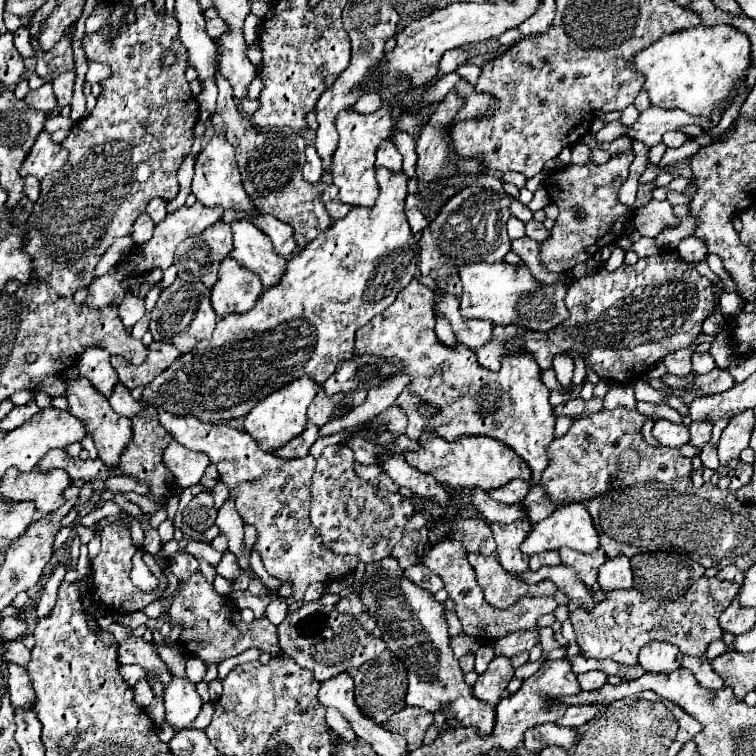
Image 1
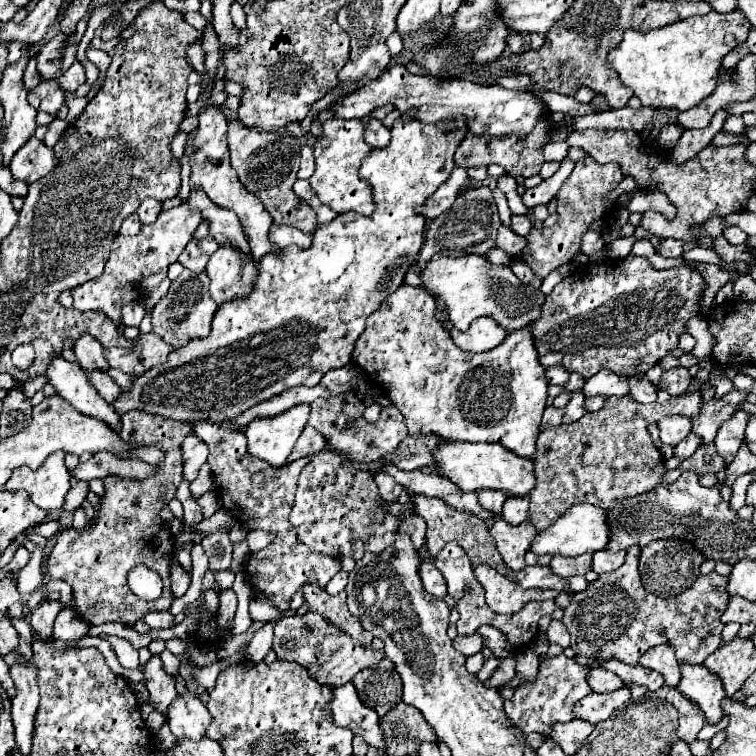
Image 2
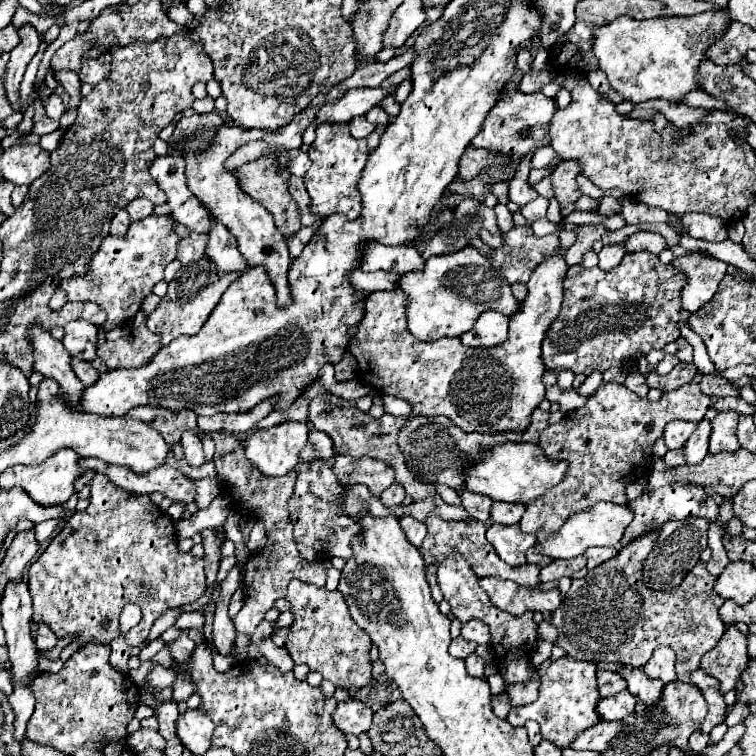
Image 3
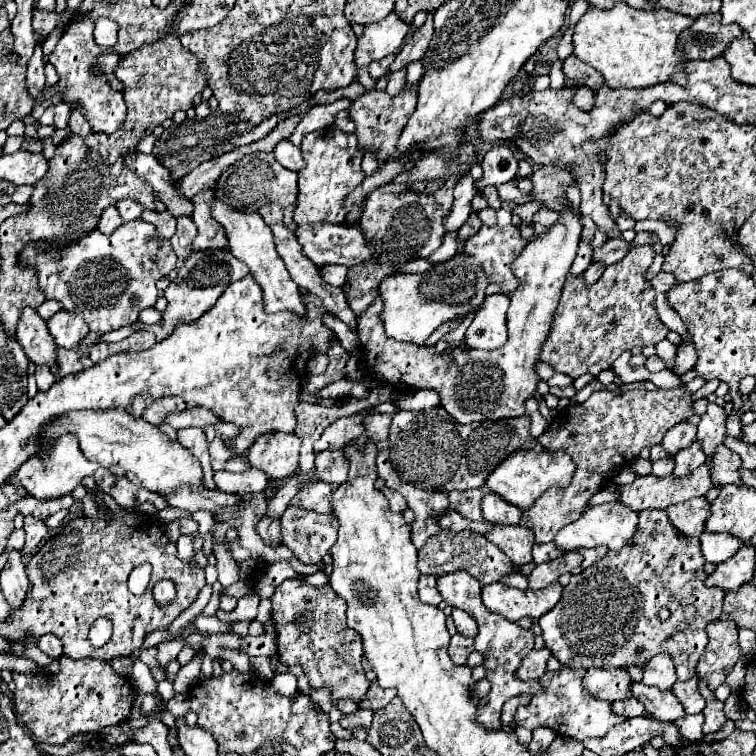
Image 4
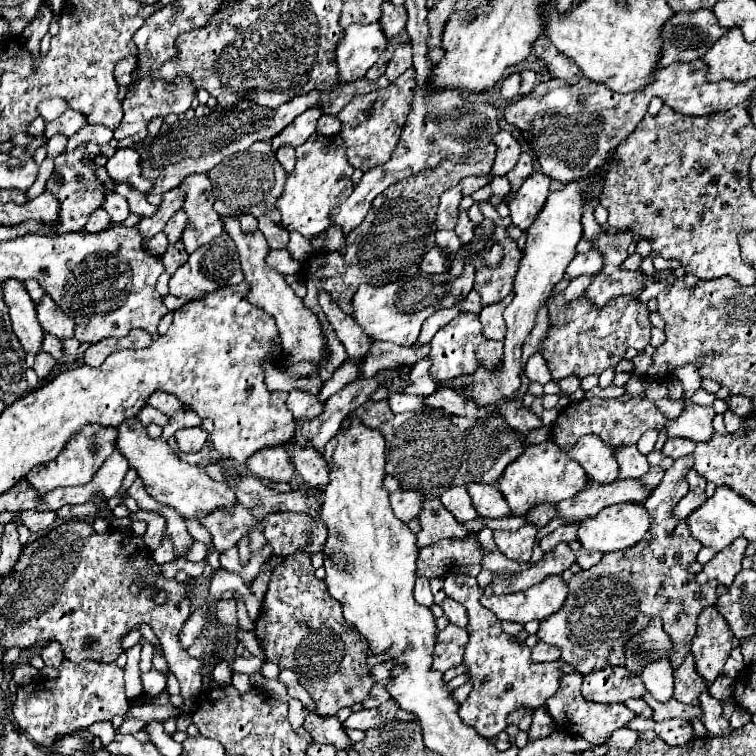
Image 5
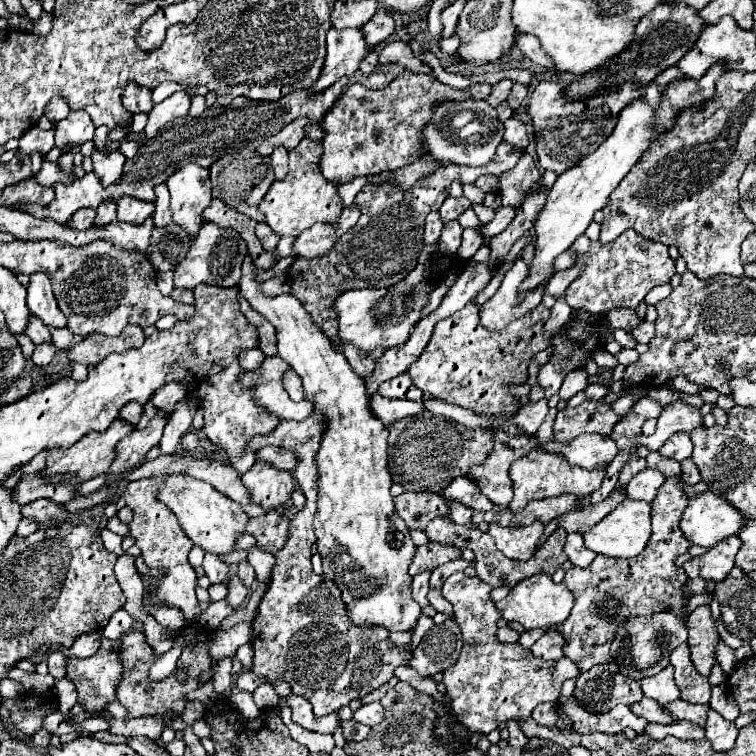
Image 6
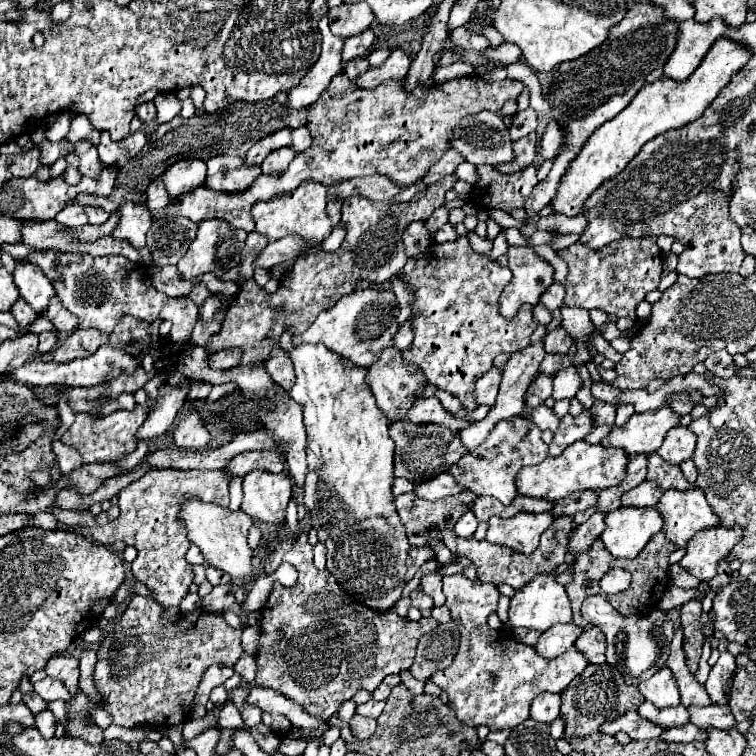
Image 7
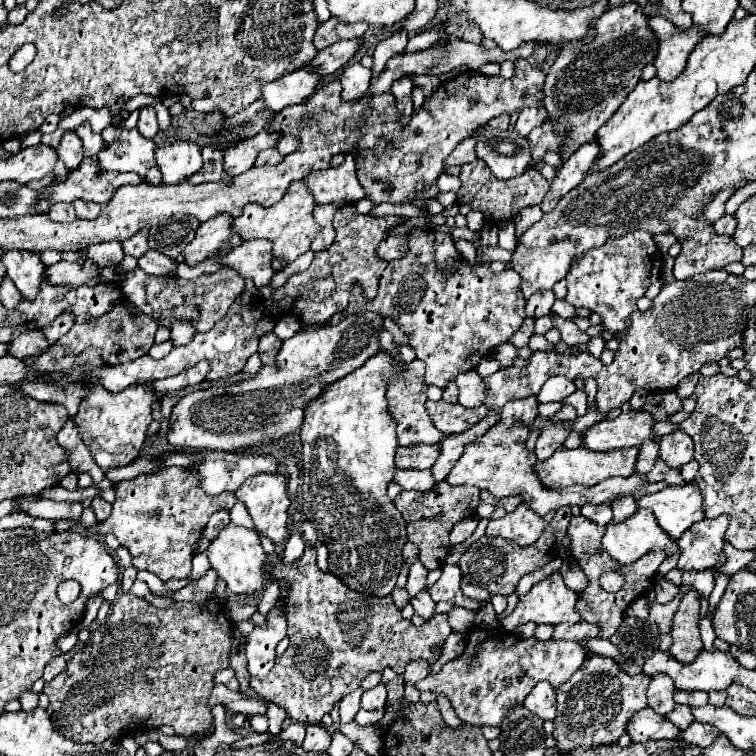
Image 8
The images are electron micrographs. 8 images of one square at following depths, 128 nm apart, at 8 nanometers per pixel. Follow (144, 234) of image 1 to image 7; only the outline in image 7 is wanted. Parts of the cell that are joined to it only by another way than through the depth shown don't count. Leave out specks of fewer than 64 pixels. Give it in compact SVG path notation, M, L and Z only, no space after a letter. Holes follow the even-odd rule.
M70 204L66 208L62 208L62 212L58 212L56 220L64 226L70 226L70 228L78 228L78 226L84 226L88 222L88 216L84 212L82 206L78 204Z

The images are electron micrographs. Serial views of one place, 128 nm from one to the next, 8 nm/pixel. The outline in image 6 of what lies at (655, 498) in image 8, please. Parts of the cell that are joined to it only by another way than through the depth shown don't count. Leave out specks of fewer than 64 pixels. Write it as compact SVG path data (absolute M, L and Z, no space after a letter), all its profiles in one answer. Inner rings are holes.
M710 490L702 496L690 498L680 520L684 536L696 546L706 548L714 548L714 544L740 534L746 524L748 520L736 512L736 508L726 498Z

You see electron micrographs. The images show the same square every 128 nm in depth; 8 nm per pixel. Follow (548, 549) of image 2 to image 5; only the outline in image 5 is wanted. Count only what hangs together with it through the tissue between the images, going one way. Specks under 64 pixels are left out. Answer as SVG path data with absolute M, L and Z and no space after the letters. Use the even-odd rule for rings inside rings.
M614 504L614 508L602 508L598 516L590 516L590 520L582 520L578 528L578 542L588 550L600 552L618 552L640 542L650 526L650 516L642 504Z

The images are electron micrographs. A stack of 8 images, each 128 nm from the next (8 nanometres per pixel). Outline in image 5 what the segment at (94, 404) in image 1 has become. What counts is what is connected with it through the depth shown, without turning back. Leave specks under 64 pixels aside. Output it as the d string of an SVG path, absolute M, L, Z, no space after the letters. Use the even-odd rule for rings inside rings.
M14 278L6 280L4 282L4 300L6 300L8 308L10 308L14 334L18 336L22 348L26 352L32 352L32 354L42 352L44 330L38 324L36 306L34 306L32 298L28 296L24 284L14 280Z

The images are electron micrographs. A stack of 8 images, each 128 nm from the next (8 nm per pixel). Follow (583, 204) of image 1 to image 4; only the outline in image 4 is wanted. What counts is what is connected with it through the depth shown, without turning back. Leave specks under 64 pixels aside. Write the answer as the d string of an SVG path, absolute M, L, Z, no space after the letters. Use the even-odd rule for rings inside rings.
M542 166L532 174L534 196L538 202L548 206L550 210L562 208L562 200L566 200L568 186L574 184L572 176L556 166ZM482 226L478 234L468 238L464 252L474 256L482 266L490 282L500 284L506 292L516 288L516 276L512 274L512 262L520 250L530 242L520 236L518 226Z

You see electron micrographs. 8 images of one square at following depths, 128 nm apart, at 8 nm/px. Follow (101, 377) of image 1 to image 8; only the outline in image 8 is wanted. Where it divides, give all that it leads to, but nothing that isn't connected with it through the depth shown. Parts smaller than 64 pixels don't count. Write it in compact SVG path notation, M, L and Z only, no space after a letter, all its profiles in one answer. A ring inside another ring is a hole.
M8 250L2 256L2 264L8 268L8 276L22 292L22 296L26 300L34 300L44 280L44 264L40 256L26 250Z

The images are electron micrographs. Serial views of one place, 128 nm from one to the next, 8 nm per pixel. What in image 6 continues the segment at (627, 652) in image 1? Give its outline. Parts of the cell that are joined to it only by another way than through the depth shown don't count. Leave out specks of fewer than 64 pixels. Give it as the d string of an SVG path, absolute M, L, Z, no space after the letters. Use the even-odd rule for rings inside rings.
M666 478L658 496L652 500L652 538L646 546L646 550L636 556L636 558L610 558L610 556L596 556L596 560L588 566L588 568L572 568L566 572L566 578L564 578L564 584L568 586L568 590L572 590L574 594L574 608L570 612L570 616L556 628L558 632L562 632L566 644L564 644L564 656L570 658L582 672L590 670L592 666L596 664L606 664L606 662L612 662L612 654L610 654L610 644L614 640L614 634L616 634L616 624L630 618L630 616L650 616L650 614L656 614L656 612L666 612L666 610L674 610L674 612L680 612L682 618L686 620L688 612L684 610L688 606L688 598L684 594L684 584L688 582L688 576L682 568L676 568L676 558L680 554L686 554L690 550L690 540L686 540L682 536L682 530L680 530L680 516L682 512L686 510L686 500L688 496L684 494L682 486L678 484L678 480L674 478Z

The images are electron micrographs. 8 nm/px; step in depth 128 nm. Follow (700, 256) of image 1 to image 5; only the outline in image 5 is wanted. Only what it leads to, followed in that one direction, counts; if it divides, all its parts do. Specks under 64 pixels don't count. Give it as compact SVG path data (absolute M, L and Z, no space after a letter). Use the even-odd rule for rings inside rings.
M592 248L586 254L576 254L576 258L566 268L566 274L570 274L572 278L578 278L582 274L594 276L600 272L600 268L602 268L602 256L600 256L600 252L594 252L594 248Z

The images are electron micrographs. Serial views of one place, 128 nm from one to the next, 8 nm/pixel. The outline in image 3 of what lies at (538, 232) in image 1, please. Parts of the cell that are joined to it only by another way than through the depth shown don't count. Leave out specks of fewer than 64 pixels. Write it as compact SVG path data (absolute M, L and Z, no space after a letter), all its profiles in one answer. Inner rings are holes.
M498 204L496 210L496 216L498 216L498 226L502 228L502 232L508 232L514 228L514 222L512 222L512 212L508 210L506 204Z

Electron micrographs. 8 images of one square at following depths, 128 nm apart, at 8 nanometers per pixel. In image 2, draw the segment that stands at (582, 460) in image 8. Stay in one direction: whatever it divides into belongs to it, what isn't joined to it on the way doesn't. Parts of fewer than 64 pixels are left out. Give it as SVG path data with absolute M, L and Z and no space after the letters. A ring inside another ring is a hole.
M446 442L436 448L438 470L444 478L450 478L464 492L478 490L504 490L512 496L528 494L534 484L534 462L528 458L520 458L502 444L474 444L474 442Z

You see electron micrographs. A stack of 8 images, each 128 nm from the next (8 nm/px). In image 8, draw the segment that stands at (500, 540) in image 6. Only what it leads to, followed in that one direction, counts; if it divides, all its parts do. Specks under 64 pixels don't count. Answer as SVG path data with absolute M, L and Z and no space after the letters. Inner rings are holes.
M520 504L514 512L506 514L500 520L490 520L486 534L490 536L500 536L506 540L512 540L520 546L530 546L534 544L540 534L544 532L546 524L554 518L554 512L546 514L546 516L538 516L536 512L532 512L526 504Z

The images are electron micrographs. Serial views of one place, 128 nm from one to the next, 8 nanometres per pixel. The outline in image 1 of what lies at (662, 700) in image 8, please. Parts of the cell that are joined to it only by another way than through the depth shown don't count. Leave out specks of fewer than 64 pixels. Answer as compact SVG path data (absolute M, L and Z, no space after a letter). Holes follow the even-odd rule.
M650 642L642 648L640 656L638 656L638 664L646 670L646 672L656 672L656 674L670 674L672 670L678 668L676 662L676 654L678 648L674 644L668 642Z

